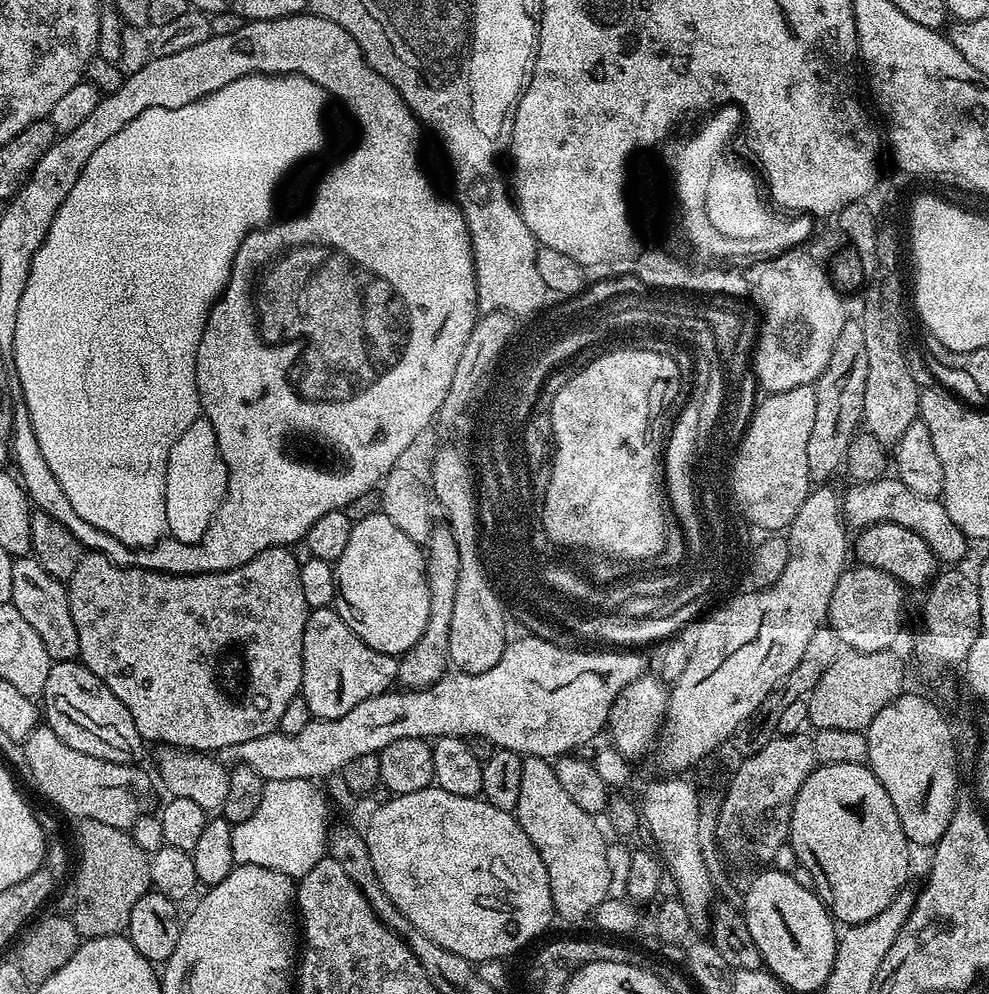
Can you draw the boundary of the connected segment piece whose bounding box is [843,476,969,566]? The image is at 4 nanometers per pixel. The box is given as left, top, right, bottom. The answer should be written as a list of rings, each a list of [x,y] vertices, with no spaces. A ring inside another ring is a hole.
[[[895,476],[876,479],[874,482],[853,483],[850,487],[850,493],[846,492],[843,497],[843,515],[845,521],[852,528],[854,526],[853,529],[868,528],[870,525],[888,521],[894,525],[905,526],[906,529],[918,534],[934,550],[941,563],[948,562],[950,564],[947,565],[952,566],[967,557],[968,539],[951,521],[941,499],[920,496]]]

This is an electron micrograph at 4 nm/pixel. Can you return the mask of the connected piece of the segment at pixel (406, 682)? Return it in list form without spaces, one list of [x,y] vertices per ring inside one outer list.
[[[436,526],[432,529],[432,539],[426,548],[426,567],[430,586],[430,622],[426,622],[422,638],[418,638],[418,642],[410,651],[399,657],[396,679],[399,687],[404,690],[430,686],[441,680],[450,668],[450,614],[454,614],[454,594],[458,586],[460,563],[454,534],[446,526]]]

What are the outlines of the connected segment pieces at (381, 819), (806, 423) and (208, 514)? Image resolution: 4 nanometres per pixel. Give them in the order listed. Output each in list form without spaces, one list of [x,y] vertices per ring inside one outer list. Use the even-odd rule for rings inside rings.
[[[431,786],[418,790],[417,793],[402,793],[388,798],[385,804],[380,804],[372,812],[368,820],[368,829],[363,829],[366,846],[369,848],[370,862],[374,864],[374,872],[378,876],[378,882],[382,889],[390,896],[391,902],[400,908],[402,914],[414,924],[414,926],[432,939],[438,946],[444,947],[462,958],[479,962],[482,960],[504,960],[511,952],[524,948],[535,936],[540,936],[554,921],[554,909],[552,906],[552,894],[550,882],[546,874],[546,866],[534,850],[534,842],[526,836],[526,830],[516,820],[515,815],[506,810],[498,810],[491,802],[480,796],[459,796],[450,794],[446,790]]]
[[[810,384],[769,392],[763,398],[753,408],[732,460],[737,483],[732,494],[753,529],[765,528],[765,533],[776,534],[787,529],[814,484],[806,462],[806,446],[810,442],[810,430],[814,430],[818,398]]]
[[[203,416],[190,424],[171,447],[166,472],[166,520],[168,533],[180,542],[200,541],[228,491],[228,471],[217,444],[217,434]]]

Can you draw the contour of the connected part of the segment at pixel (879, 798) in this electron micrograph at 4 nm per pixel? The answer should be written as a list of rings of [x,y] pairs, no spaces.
[[[820,764],[814,769],[806,778],[806,782],[802,782],[802,790],[798,790],[796,795],[788,827],[788,840],[794,854],[797,855],[799,867],[808,871],[809,878],[807,877],[807,879],[810,881],[811,887],[819,896],[824,907],[831,912],[833,921],[839,922],[841,925],[851,926],[870,922],[870,918],[878,918],[878,914],[882,914],[882,910],[886,910],[886,906],[890,906],[890,902],[894,902],[894,898],[900,893],[901,888],[909,883],[908,851],[910,851],[910,845],[902,830],[902,822],[898,822],[898,810],[894,810],[894,802],[890,802],[890,794],[886,794],[886,786],[882,786],[882,782],[878,782],[878,778],[867,764]]]

